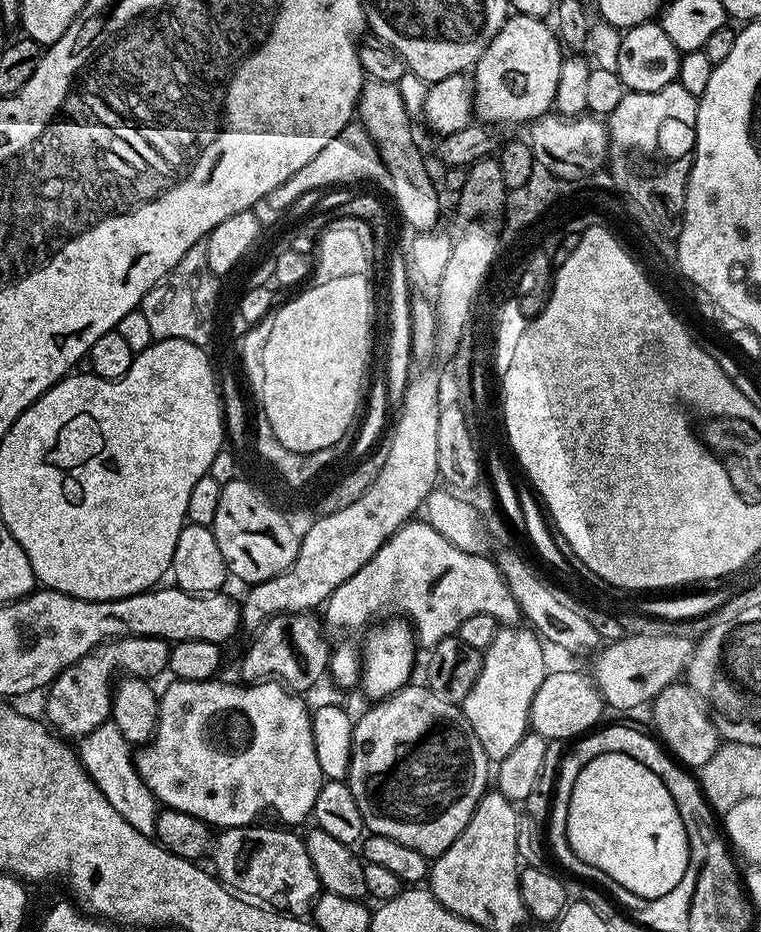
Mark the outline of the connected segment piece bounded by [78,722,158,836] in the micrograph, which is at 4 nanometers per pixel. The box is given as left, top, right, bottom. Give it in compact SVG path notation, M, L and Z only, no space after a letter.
M110 722L98 726L88 736L79 737L78 755L98 790L106 794L110 806L114 806L114 810L118 810L118 814L122 814L122 818L126 818L130 826L134 826L142 834L152 836L158 823L158 801L138 774L133 745L122 738L122 730L118 730L118 726Z

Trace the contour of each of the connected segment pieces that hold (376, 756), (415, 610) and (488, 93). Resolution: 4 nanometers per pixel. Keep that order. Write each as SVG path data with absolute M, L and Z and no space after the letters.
M409 683L407 688L400 688L386 700L373 703L372 708L365 710L361 716L355 717L352 726L352 749L350 750L350 770L346 783L350 786L350 794L354 794L354 802L358 802L358 810L362 810L364 827L373 836L385 836L394 838L394 842L402 842L402 846L410 846L410 850L418 850L418 854L435 858L441 856L444 851L466 830L466 822L470 822L470 814L478 806L478 802L483 798L484 793L490 788L490 761L488 755L482 750L478 738L470 730L470 726L464 717L464 709L459 704L445 702L443 698L438 698L434 690L430 690L423 683Z
M416 523L403 524L358 574L346 578L330 594L322 608L322 620L329 629L360 634L373 622L397 616L412 625L419 647L430 650L442 638L457 635L462 622L474 618L474 614L490 614L500 626L521 623L518 602L510 594L495 559L458 550L454 542L442 538L428 523Z
M503 24L472 70L473 115L481 123L526 124L551 111L564 54L557 52L556 68L548 68L548 40L558 40L549 25L544 32L508 32L508 25Z

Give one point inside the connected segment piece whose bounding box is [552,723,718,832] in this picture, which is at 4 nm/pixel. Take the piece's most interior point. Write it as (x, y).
(696, 812)

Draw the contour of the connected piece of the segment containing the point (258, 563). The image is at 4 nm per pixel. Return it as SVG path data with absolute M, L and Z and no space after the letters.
M237 478L223 485L218 498L218 514L214 514L211 530L222 550L229 573L251 586L266 582L287 570L298 554L300 538L290 530L285 513L279 507L265 508L253 495L252 484Z

